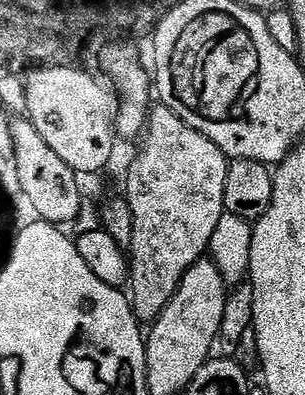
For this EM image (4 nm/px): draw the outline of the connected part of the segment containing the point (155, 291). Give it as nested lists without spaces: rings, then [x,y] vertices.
[[[159,103],[148,112],[136,159],[125,180],[125,198],[133,213],[129,298],[140,324],[154,323],[173,301],[185,273],[210,252],[213,232],[225,213],[228,162],[205,133],[197,133],[167,106]]]

